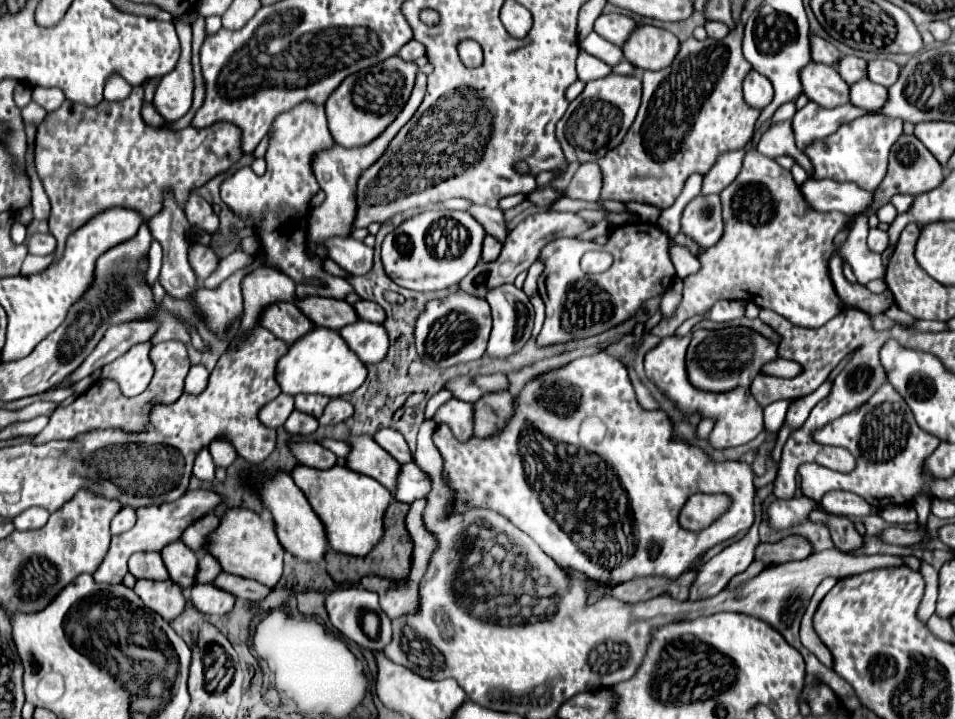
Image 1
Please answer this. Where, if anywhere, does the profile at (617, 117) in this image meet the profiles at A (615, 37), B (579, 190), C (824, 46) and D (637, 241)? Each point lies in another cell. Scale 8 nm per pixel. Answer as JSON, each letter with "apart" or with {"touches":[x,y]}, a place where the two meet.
{"A":"apart","B":{"touches":[589,161]},"C":"apart","D":"apart"}

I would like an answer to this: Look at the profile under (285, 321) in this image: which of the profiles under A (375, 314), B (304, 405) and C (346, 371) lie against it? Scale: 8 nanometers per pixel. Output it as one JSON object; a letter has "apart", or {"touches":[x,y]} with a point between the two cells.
{"A":"apart","B":"apart","C":{"touches":[302,336]}}

